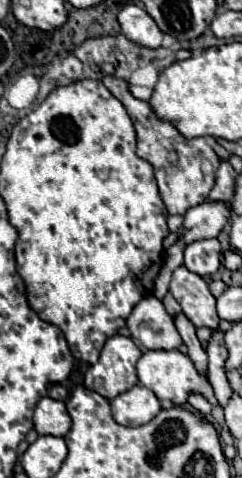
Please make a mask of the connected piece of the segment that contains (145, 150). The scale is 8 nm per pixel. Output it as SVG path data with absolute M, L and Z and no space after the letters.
M104 76L102 82L112 92L112 96L116 96L128 110L128 114L134 122L134 128L136 128L136 136L138 136L136 154L152 164L156 182L160 188L160 196L162 196L168 212L170 214L186 214L188 208L202 204L208 198L210 190L214 188L216 170L220 166L220 158L216 156L216 152L212 150L208 140L182 136L176 130L176 126L172 126L168 120L158 118L154 108L148 102L134 98L126 80L120 80L116 76Z

